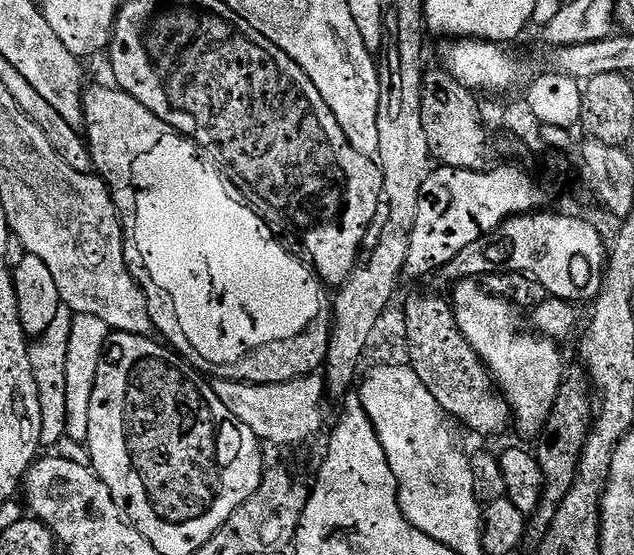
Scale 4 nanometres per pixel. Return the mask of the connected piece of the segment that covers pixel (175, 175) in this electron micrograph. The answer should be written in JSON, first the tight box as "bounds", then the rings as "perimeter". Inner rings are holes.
{"bounds":[84,86,332,384],"perimeter":[[[114,86],[109,87],[91,87],[85,93],[86,123],[84,125],[84,139],[89,147],[90,156],[94,160],[94,172],[106,181],[113,195],[114,204],[118,207],[118,216],[121,218],[123,240],[125,242],[125,264],[145,295],[145,300],[148,302],[148,312],[152,317],[155,331],[159,335],[161,333],[164,336],[162,338],[180,356],[184,358],[191,356],[195,361],[202,360],[214,368],[223,368],[226,371],[223,373],[227,380],[244,380],[248,384],[283,384],[301,376],[317,373],[325,365],[328,346],[330,345],[332,300],[329,295],[326,297],[327,285],[318,279],[309,263],[303,262],[301,264],[274,237],[275,229],[263,220],[249,204],[243,202],[237,195],[234,195],[235,197],[230,196],[231,189],[228,187],[223,173],[203,155],[194,141],[176,134],[174,128],[156,117],[156,114],[153,114],[142,103],[137,102],[127,92],[123,92],[122,89]]]}

